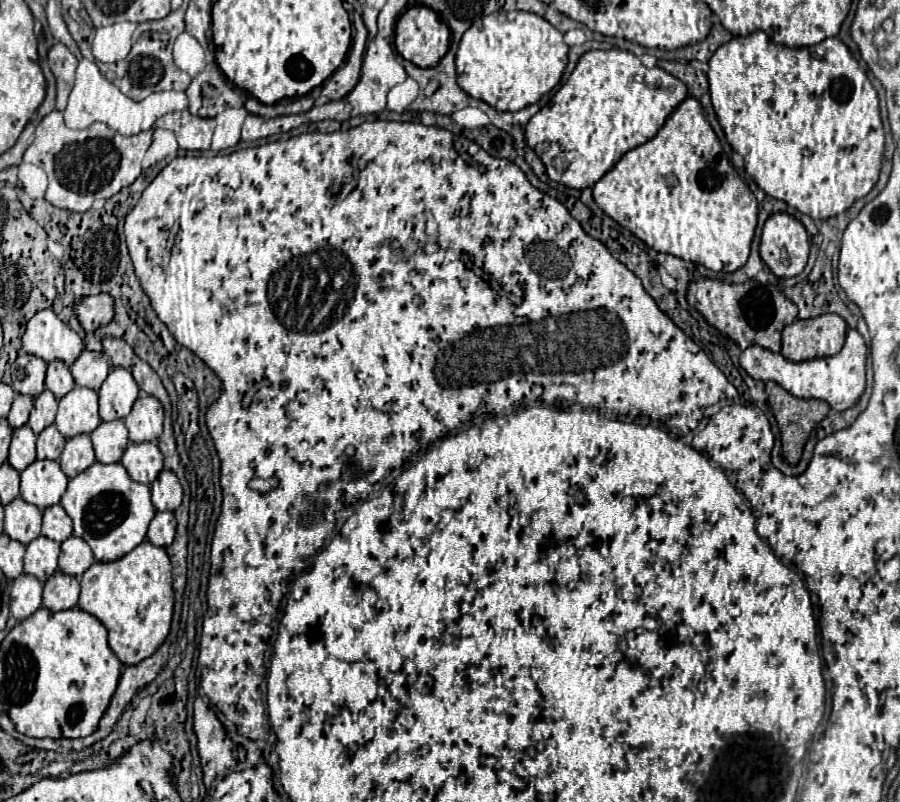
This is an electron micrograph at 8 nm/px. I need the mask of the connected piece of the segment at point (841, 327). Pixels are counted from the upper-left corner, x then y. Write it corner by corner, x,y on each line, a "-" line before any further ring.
837,314
795,320
783,330
781,354
789,362
805,362
839,354
847,338
847,324

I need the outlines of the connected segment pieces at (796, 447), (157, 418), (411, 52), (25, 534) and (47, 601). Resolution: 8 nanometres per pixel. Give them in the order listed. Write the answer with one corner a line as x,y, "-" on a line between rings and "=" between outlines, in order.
767,382
765,390
769,394
769,406
781,430
783,458
795,466
801,460
809,434
827,416
829,404
825,400
795,398
775,382
=
139,394
131,414
125,418
131,442
155,442
163,432
163,406
157,398
=
411,6
397,20
397,26
395,26
395,48
405,60
413,62
419,68
435,68
439,64
439,60
447,54
449,28
435,14
435,10
431,10
427,6
=
15,498
5,506
5,534
11,540
29,546
35,538
41,536
41,512
37,506
=
57,570
43,586
43,606
51,612
71,610
79,600
79,580

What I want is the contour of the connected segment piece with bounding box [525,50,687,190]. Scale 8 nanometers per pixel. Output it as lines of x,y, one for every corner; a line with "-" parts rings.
591,50
591,52
587,52
587,54
583,54
583,56
579,58
573,74
571,74
569,80
557,90
557,94
551,98
551,102
549,102
547,106
543,106
543,108
527,122
527,126
525,126
525,138
527,138
527,144
535,150
535,154
537,154
537,156
541,158
541,162
545,164
547,174
549,174
551,180
555,180
555,182
559,182
559,184
563,184
563,186
567,186
567,188
583,190
583,188
589,188
589,186
593,186
595,182
599,182
599,180
619,162
619,158
621,158
623,154
627,154
629,150
633,150
633,148
645,144
647,140
651,140
651,138
663,128
663,124
665,124
665,120
669,118
669,114
671,114
685,98
687,98
687,86
685,86
679,78
667,74
667,72
661,70
661,68
645,68
635,54
631,54
631,52
627,52
627,50

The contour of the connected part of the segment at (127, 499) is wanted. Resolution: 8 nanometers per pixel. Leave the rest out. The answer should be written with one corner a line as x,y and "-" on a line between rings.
95,462
83,474
69,480
61,506
73,520
73,534
83,538
97,562
115,562
137,548
145,536
155,508
151,504
151,490
145,484
131,482
123,464

